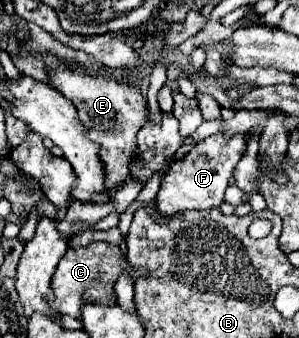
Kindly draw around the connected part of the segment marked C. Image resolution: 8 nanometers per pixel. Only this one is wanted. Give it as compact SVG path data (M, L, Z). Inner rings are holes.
M90 243L86 247L68 247L64 257L58 263L58 271L54 273L54 301L50 305L54 311L81 318L82 303L98 303L98 305L112 305L118 303L114 283L116 279L126 273L132 281L150 275L146 269L134 269L122 255L118 245L112 243Z

